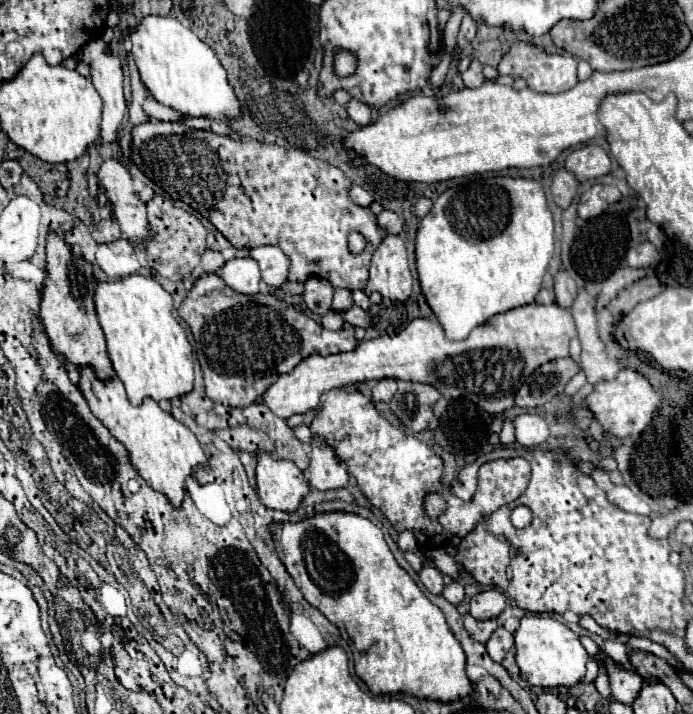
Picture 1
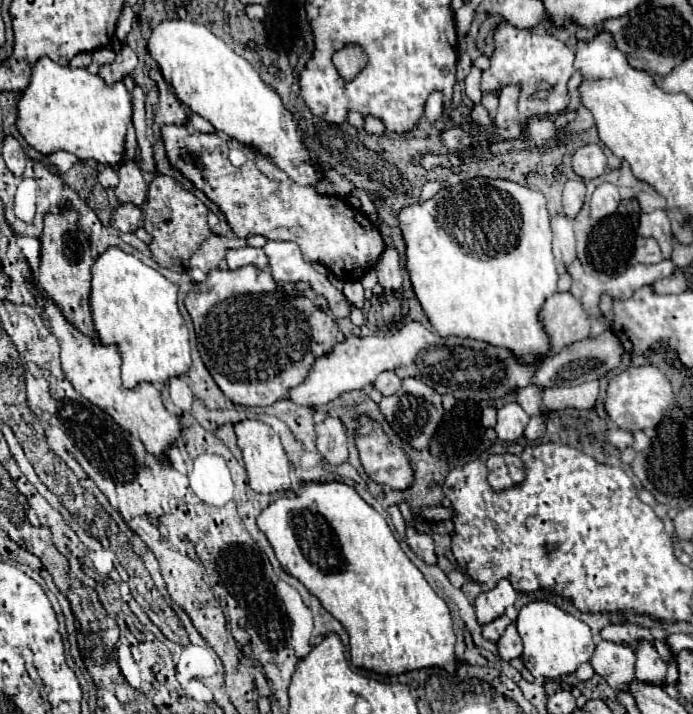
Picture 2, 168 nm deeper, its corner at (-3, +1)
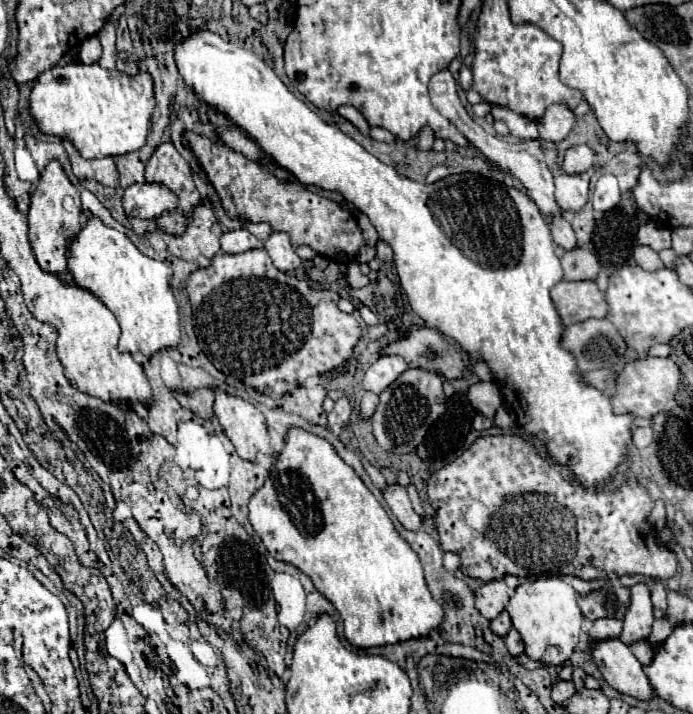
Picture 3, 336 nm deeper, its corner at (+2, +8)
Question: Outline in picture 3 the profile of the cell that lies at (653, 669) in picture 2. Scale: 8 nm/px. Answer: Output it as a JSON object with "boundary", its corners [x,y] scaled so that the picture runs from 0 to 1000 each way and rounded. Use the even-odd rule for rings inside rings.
{"boundary":[[[916,818],[911,821],[911,846],[902,860],[896,896],[902,902],[913,896],[931,896],[939,885],[939,874],[942,874],[939,826],[934,818]]]}

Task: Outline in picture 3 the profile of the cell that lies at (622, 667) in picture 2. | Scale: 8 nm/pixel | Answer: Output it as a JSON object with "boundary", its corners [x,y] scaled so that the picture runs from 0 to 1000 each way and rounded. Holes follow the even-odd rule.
{"boundary":[[[864,866],[856,871],[850,891],[867,891],[867,896],[873,896],[873,891],[893,891],[896,880],[899,871],[890,866]]]}

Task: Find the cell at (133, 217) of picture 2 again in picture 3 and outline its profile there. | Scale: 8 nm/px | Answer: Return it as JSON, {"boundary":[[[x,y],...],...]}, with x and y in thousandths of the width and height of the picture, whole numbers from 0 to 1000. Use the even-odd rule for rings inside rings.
{"boundary":[[[192,258],[177,272],[177,291],[186,305],[229,305],[235,297],[253,297],[255,272],[238,258]]]}

